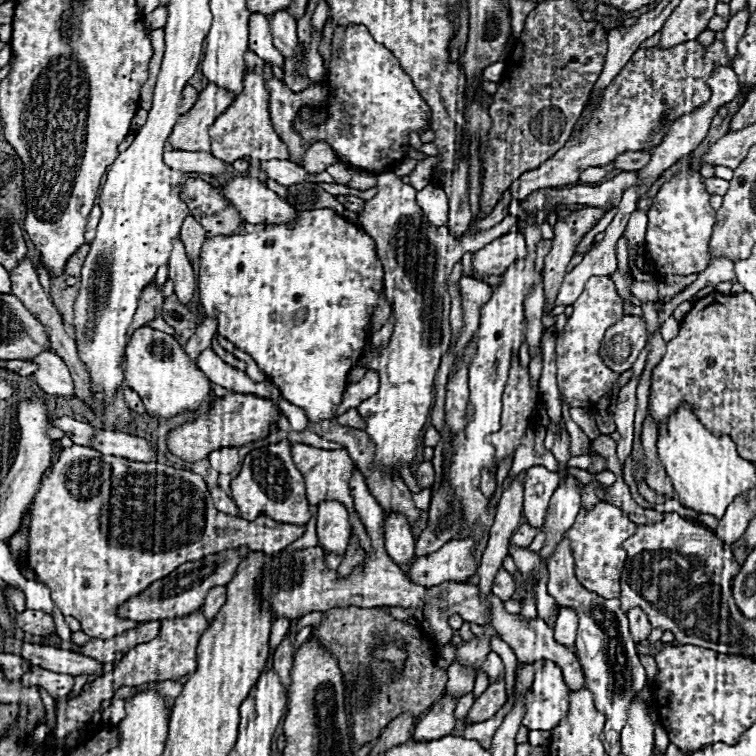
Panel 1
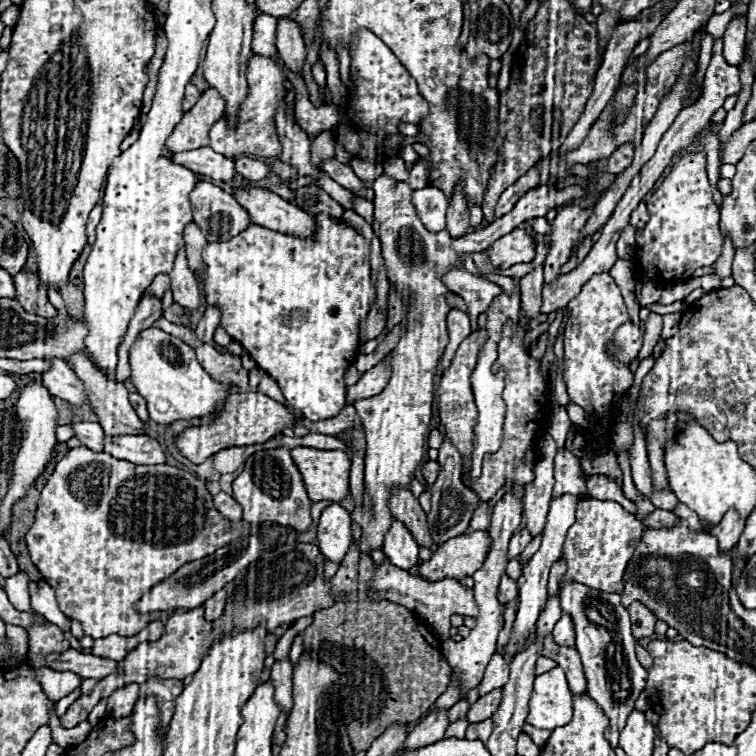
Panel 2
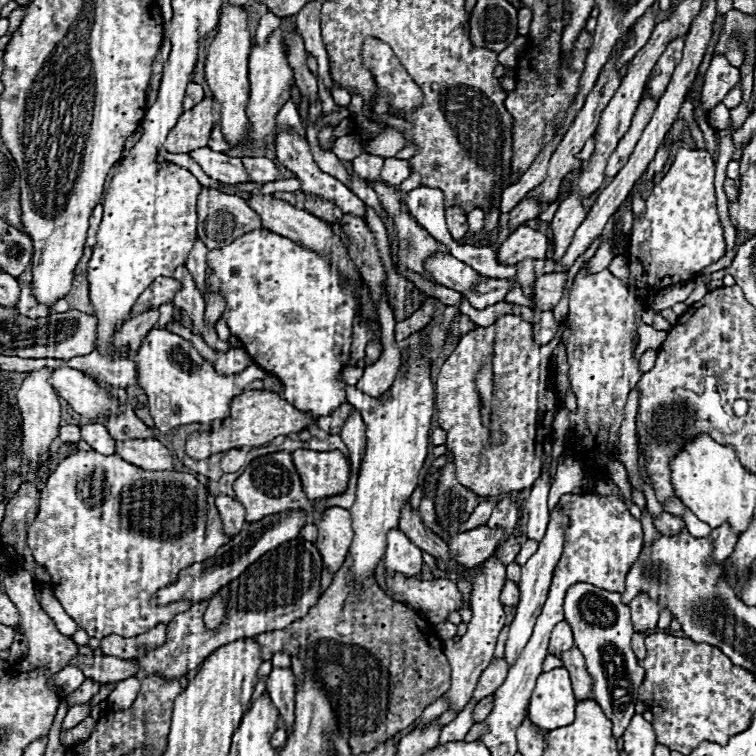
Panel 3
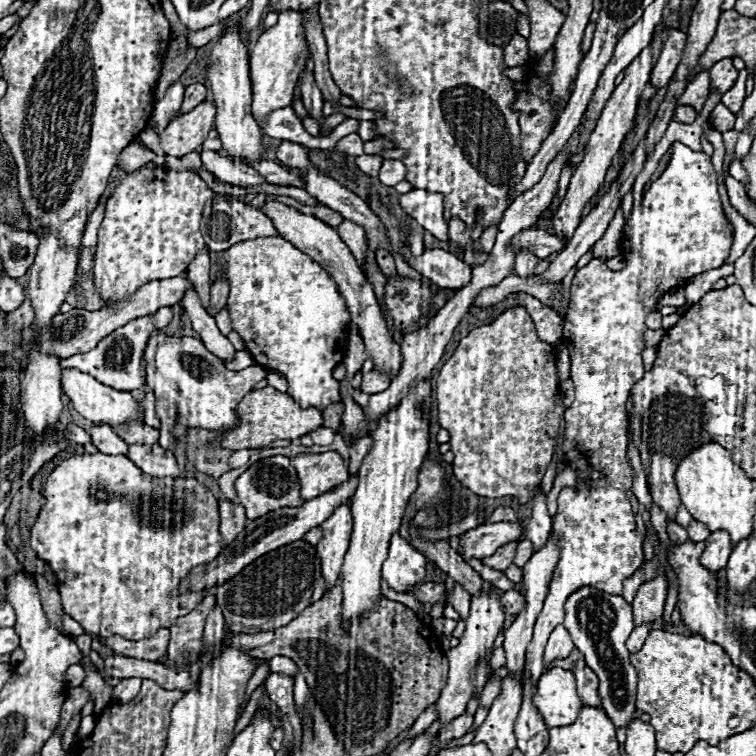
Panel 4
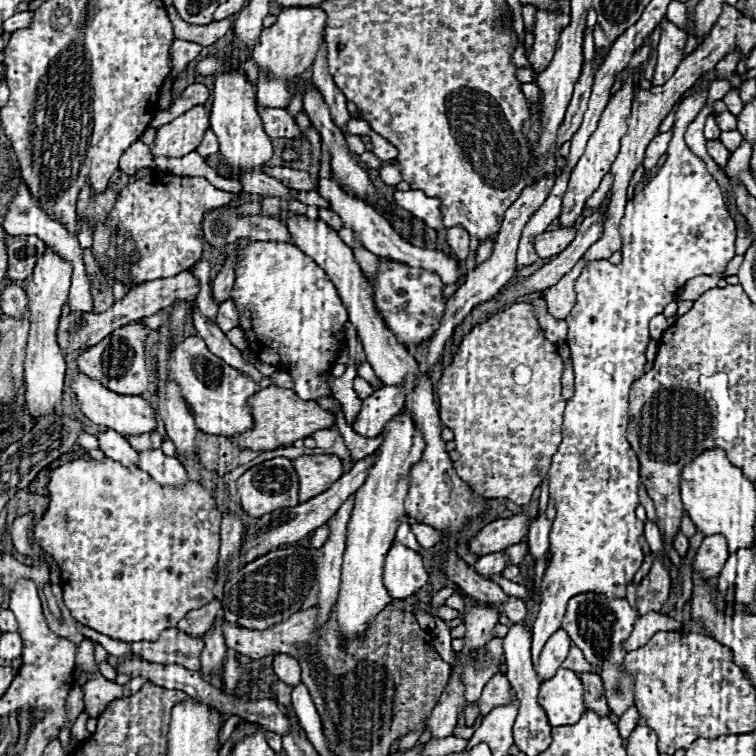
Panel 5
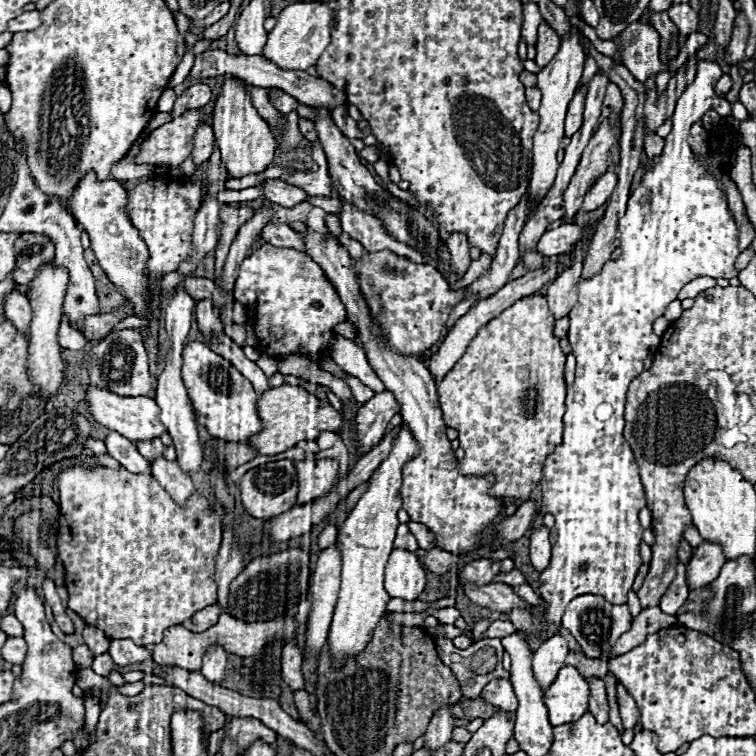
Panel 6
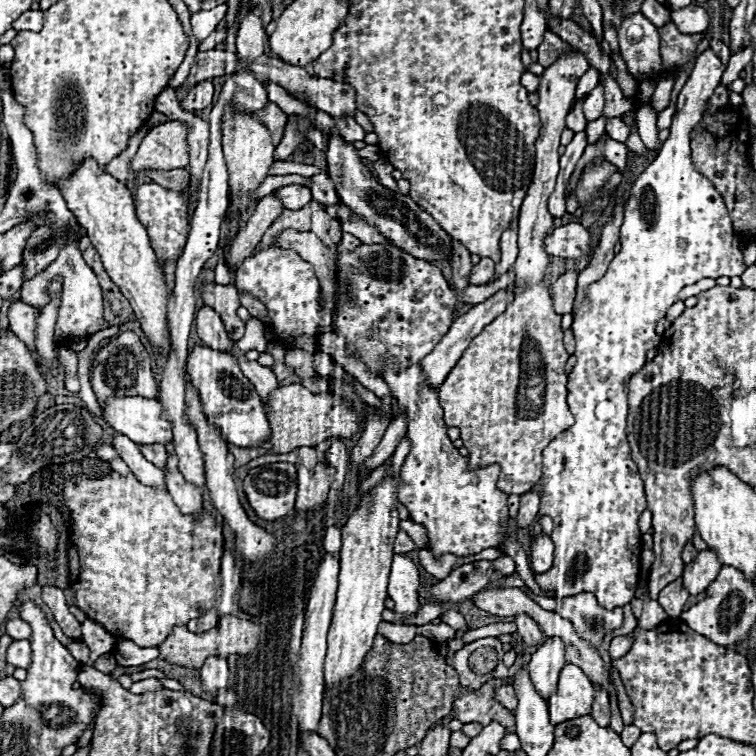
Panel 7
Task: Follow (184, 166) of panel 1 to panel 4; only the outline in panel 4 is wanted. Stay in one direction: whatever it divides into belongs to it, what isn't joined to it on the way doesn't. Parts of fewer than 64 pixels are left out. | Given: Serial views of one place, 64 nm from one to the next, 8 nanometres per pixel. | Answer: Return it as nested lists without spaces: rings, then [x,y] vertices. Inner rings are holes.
[[[200,150],[200,158],[202,164],[208,172],[212,172],[218,180],[232,184],[232,186],[256,186],[262,184],[266,180],[260,180],[260,176],[256,176],[256,172],[242,160],[232,160],[220,152],[212,152],[212,150]]]

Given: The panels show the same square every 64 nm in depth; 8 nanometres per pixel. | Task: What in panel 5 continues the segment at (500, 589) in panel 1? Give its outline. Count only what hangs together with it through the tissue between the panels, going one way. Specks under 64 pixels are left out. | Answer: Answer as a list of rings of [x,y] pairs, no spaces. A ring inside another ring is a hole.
[[[508,596],[508,600],[504,602],[502,606],[502,612],[514,622],[514,624],[520,624],[520,620],[526,618],[528,614],[528,604],[516,596]]]

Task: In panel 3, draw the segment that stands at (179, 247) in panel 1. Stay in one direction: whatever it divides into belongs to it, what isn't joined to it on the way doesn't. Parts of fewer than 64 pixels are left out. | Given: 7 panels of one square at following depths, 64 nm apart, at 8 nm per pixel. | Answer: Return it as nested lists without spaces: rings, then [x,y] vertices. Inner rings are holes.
[[[184,264],[178,266],[178,268],[174,270],[172,278],[182,284],[180,290],[176,292],[174,300],[172,300],[174,306],[182,308],[182,310],[192,318],[194,328],[202,334],[202,338],[204,338],[214,350],[218,350],[218,352],[230,350],[230,344],[218,340],[216,330],[214,330],[214,328],[208,328],[208,324],[204,324],[204,296],[202,296],[200,290],[196,288],[196,284],[194,284],[190,272],[186,270],[186,266],[184,266]]]

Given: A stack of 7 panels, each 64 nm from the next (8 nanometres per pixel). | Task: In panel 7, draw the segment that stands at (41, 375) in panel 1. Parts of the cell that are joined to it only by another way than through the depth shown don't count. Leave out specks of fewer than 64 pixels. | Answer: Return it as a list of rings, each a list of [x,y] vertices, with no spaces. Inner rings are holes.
[[[110,396],[100,404],[100,410],[110,428],[136,444],[168,444],[172,440],[172,424],[160,418],[162,404],[158,400],[142,396]]]

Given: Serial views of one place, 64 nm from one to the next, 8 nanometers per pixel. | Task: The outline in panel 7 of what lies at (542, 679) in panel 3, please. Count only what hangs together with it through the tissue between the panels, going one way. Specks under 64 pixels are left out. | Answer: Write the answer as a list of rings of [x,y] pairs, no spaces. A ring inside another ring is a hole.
[[[566,664],[560,672],[558,688],[548,698],[550,708],[550,722],[556,726],[560,722],[580,718],[590,714],[594,684],[590,678],[574,664]]]

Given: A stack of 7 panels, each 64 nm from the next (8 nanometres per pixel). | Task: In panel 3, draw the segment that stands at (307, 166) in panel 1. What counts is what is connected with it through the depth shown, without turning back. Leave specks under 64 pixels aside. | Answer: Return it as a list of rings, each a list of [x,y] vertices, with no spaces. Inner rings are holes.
[[[328,126],[322,128],[320,134],[318,134],[318,144],[320,144],[322,150],[330,152],[332,146],[334,146],[334,128],[328,128]]]

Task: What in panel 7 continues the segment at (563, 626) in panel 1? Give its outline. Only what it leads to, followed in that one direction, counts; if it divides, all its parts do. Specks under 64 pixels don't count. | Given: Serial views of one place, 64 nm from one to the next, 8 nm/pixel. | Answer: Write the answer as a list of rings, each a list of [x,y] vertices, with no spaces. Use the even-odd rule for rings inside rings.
[[[548,638],[528,662],[528,672],[532,676],[534,688],[548,700],[548,696],[556,690],[556,680],[560,668],[564,668],[564,642],[560,638]]]

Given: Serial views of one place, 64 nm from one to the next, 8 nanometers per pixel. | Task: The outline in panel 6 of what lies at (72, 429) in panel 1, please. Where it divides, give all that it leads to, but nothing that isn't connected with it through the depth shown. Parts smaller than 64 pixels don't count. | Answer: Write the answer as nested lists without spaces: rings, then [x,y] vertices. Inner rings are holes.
[[[110,432],[104,440],[106,448],[108,448],[108,456],[112,456],[114,460],[118,460],[128,472],[144,472],[144,474],[150,474],[150,468],[148,468],[148,462],[146,458],[136,450],[136,446],[120,436],[118,432]]]

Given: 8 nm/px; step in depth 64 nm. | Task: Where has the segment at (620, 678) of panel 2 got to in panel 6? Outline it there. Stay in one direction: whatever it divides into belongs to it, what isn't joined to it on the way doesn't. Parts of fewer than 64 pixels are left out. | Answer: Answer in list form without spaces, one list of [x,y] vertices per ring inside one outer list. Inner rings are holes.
[[[596,594],[576,596],[574,600],[570,600],[570,604],[566,606],[566,612],[562,616],[562,626],[574,636],[574,640],[580,644],[582,652],[588,658],[606,656],[608,660],[614,660],[618,656],[618,654],[614,654],[612,648],[614,648],[616,640],[624,632],[630,630],[630,622],[632,622],[632,614],[626,604],[610,604],[602,596],[596,596]]]

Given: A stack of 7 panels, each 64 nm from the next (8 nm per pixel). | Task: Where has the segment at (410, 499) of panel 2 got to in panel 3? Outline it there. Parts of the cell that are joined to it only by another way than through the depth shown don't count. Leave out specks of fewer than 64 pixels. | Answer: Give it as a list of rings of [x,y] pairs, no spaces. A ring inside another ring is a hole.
[[[406,500],[400,508],[400,520],[398,520],[398,526],[402,532],[406,532],[406,536],[418,546],[422,548],[424,552],[432,554],[434,558],[440,558],[440,560],[448,560],[452,562],[450,554],[448,554],[448,548],[446,548],[446,542],[436,536],[432,530],[428,530],[420,518],[420,512],[418,508],[412,508],[410,502]]]

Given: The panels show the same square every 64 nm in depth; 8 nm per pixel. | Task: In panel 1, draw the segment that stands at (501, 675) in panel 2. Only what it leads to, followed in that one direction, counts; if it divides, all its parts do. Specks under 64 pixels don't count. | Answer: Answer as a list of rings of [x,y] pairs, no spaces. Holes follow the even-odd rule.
[[[490,652],[490,654],[486,656],[484,664],[482,664],[482,670],[490,676],[490,682],[496,682],[496,678],[500,676],[500,672],[504,672],[502,668],[504,668],[504,664],[502,664],[500,656],[494,654],[494,652]]]

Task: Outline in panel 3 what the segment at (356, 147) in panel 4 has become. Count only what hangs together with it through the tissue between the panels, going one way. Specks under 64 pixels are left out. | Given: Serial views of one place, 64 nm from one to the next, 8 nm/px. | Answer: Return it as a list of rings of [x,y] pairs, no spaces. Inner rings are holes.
[[[342,136],[342,138],[336,138],[332,152],[338,156],[338,160],[350,162],[362,154],[362,146],[358,136]]]

